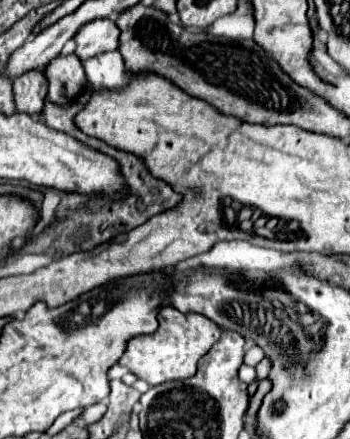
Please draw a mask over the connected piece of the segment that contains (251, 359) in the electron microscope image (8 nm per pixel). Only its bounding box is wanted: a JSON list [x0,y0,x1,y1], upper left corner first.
[244,345,264,367]

